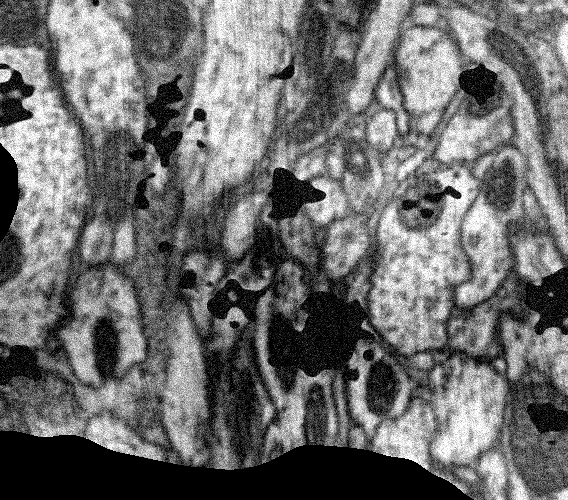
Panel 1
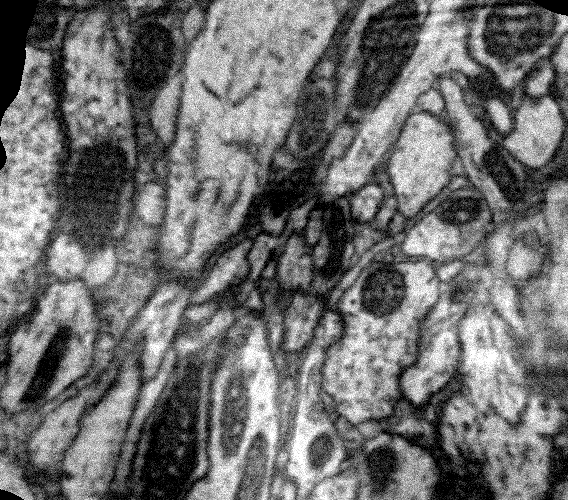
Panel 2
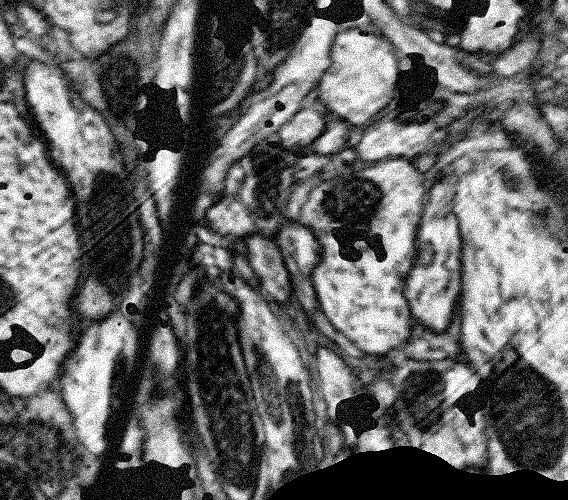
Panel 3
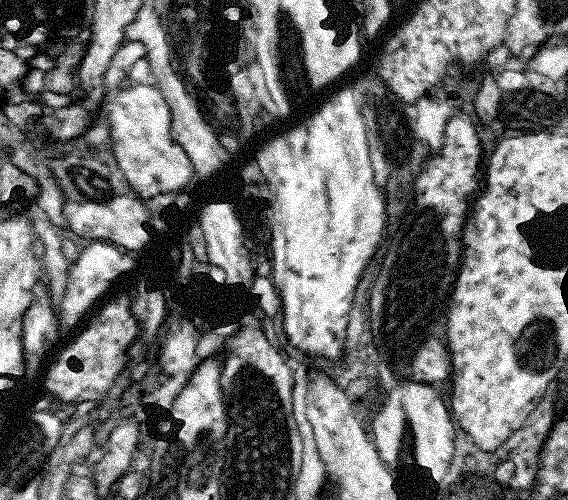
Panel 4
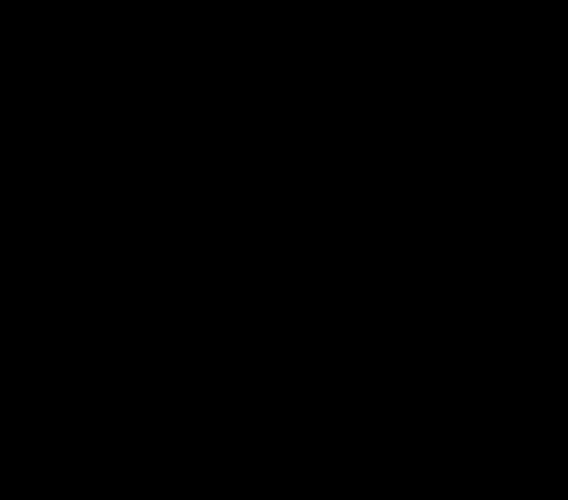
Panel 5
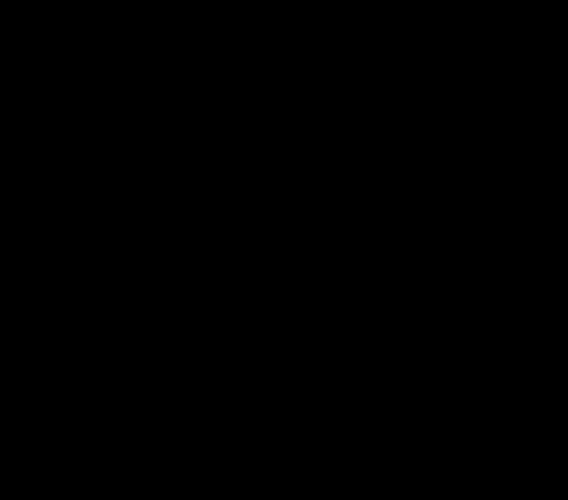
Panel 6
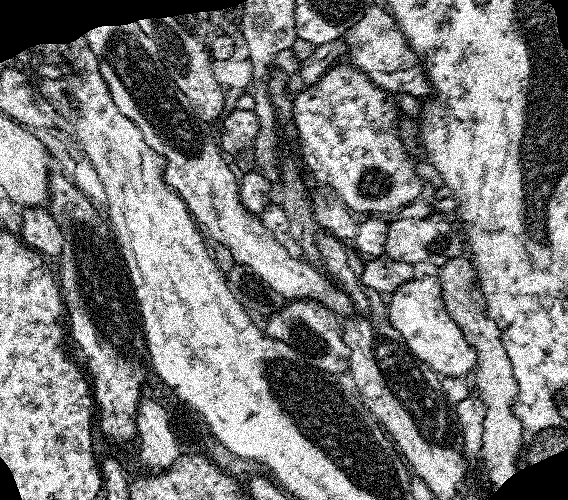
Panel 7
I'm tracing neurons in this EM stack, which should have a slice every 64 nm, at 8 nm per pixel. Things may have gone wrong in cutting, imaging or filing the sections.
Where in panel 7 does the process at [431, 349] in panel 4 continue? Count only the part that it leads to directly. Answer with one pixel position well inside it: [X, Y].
[39, 228]

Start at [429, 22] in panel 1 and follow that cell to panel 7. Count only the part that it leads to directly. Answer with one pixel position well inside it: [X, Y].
[456, 390]

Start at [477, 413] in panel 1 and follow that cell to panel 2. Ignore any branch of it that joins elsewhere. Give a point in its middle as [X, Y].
[396, 482]

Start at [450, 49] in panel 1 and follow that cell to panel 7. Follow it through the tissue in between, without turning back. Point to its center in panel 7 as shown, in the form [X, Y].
[419, 314]

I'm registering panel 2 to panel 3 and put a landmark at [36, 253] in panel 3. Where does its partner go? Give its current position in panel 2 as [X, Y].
[14, 202]

